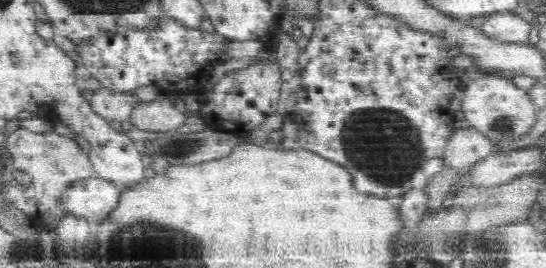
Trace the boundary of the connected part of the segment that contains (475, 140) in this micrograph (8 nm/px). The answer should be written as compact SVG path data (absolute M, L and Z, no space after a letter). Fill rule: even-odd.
M456 128L446 143L442 162L457 170L470 169L493 152L493 141L475 128Z

